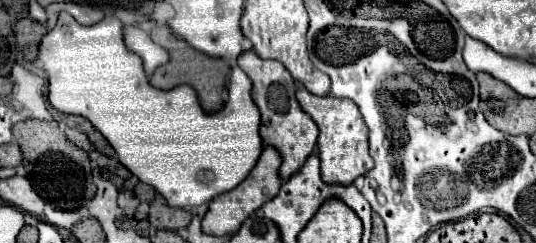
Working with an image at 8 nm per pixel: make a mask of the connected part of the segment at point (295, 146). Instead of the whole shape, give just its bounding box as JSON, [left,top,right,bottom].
[238,49,318,177]

